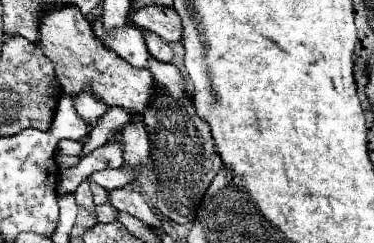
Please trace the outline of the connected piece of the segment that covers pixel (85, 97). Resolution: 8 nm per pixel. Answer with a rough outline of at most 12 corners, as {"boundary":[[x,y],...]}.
{"boundary":[[89,92],[75,98],[81,118],[95,126],[95,120],[107,110]]}

